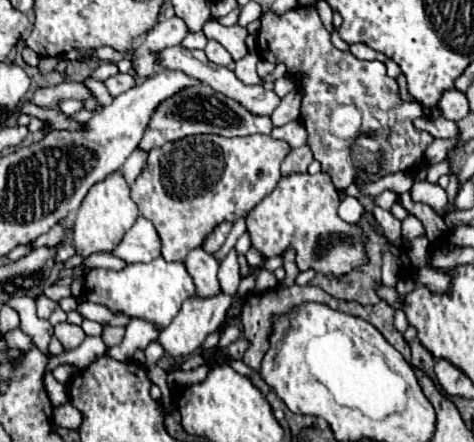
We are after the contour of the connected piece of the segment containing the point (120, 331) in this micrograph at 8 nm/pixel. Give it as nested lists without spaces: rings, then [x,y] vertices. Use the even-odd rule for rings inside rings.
[[[103,323],[103,333],[101,333],[101,339],[107,347],[115,347],[123,341],[123,335],[125,335],[125,327],[115,327],[115,325],[109,325],[109,323]]]

